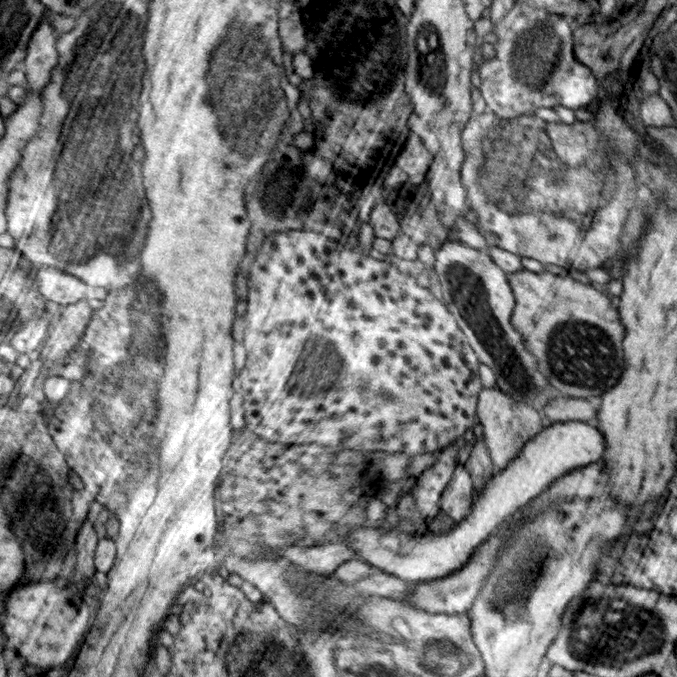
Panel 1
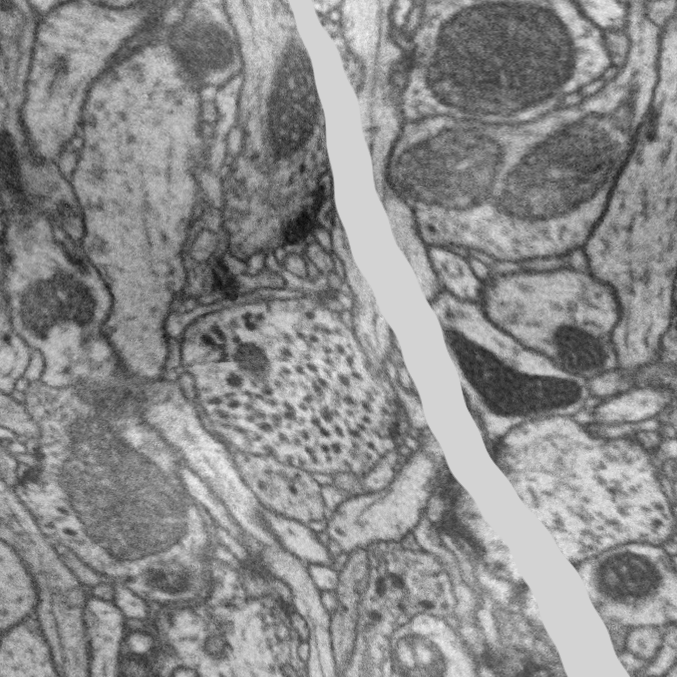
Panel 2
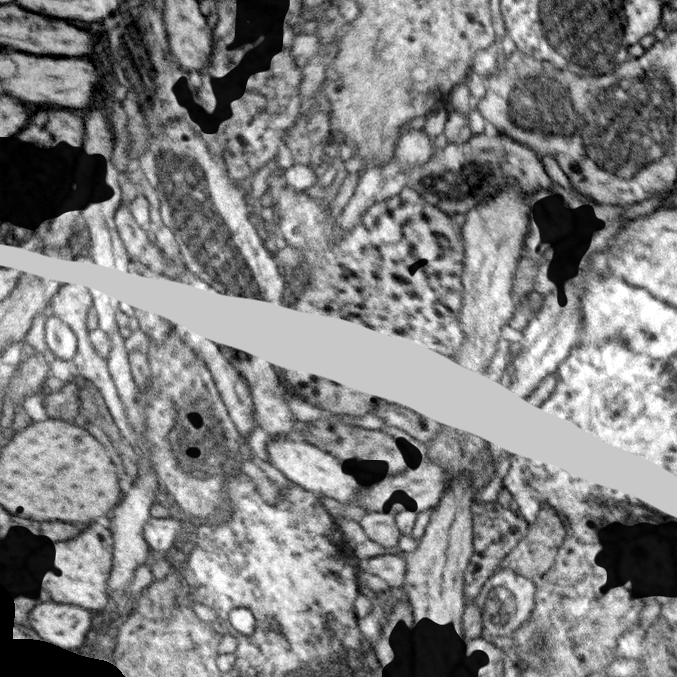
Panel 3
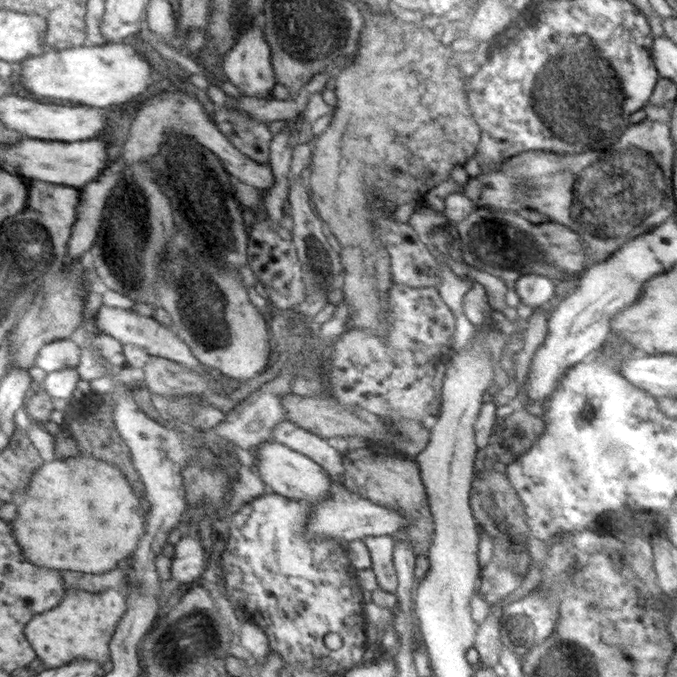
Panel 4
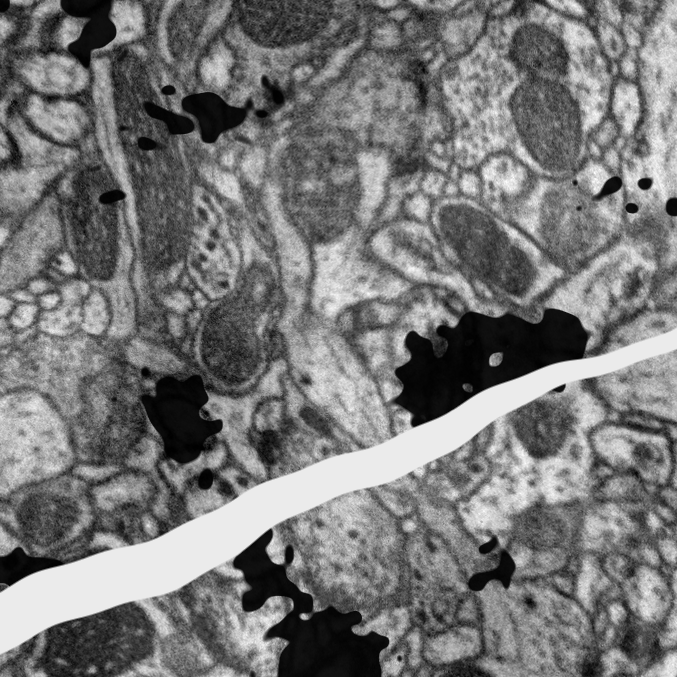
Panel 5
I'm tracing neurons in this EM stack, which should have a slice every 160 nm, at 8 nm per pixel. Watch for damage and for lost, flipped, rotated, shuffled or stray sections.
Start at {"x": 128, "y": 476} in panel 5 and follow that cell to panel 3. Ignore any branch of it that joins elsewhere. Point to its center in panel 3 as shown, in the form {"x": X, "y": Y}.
{"x": 161, "y": 533}

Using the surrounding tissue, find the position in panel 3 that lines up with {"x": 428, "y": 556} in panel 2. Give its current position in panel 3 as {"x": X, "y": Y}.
{"x": 517, "y": 509}

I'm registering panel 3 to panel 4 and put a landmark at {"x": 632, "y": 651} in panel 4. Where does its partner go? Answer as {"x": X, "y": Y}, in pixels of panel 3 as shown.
{"x": 604, "y": 611}

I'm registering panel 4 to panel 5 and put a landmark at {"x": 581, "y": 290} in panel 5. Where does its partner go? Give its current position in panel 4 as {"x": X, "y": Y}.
{"x": 634, "y": 254}

